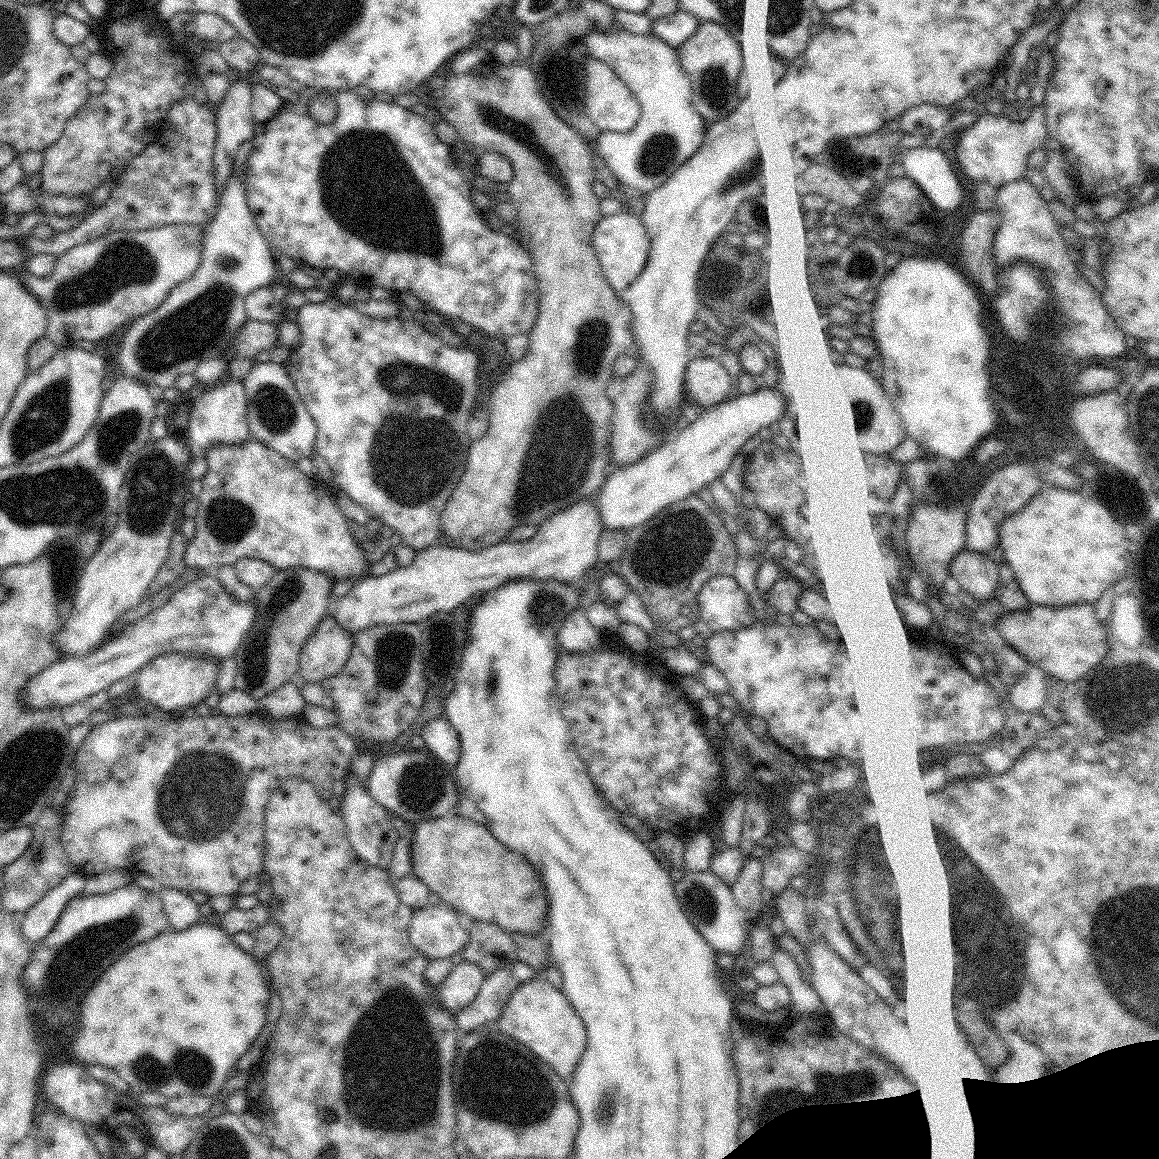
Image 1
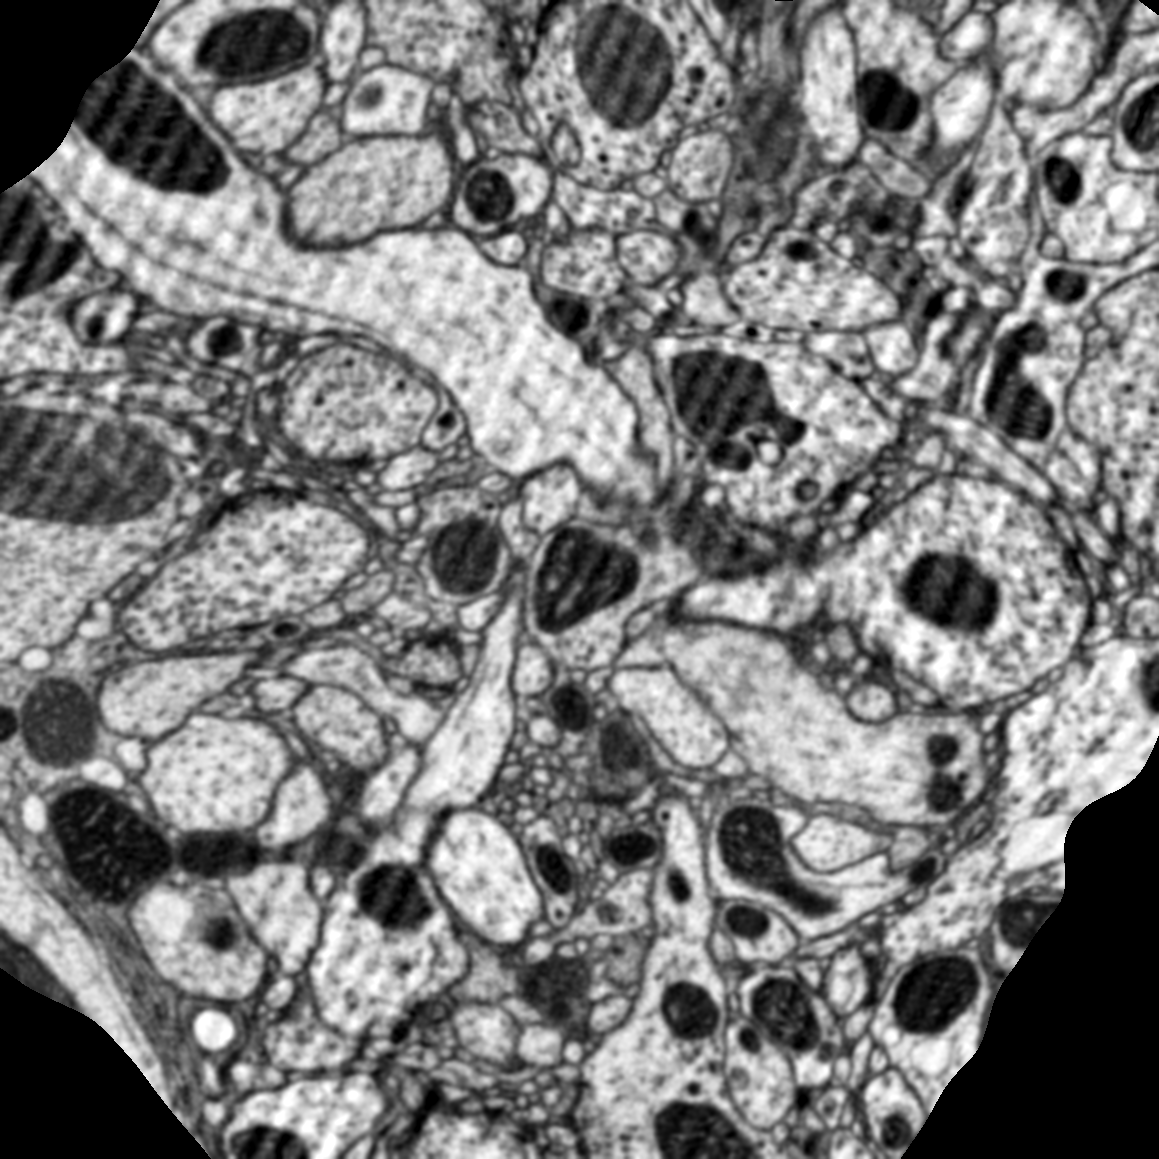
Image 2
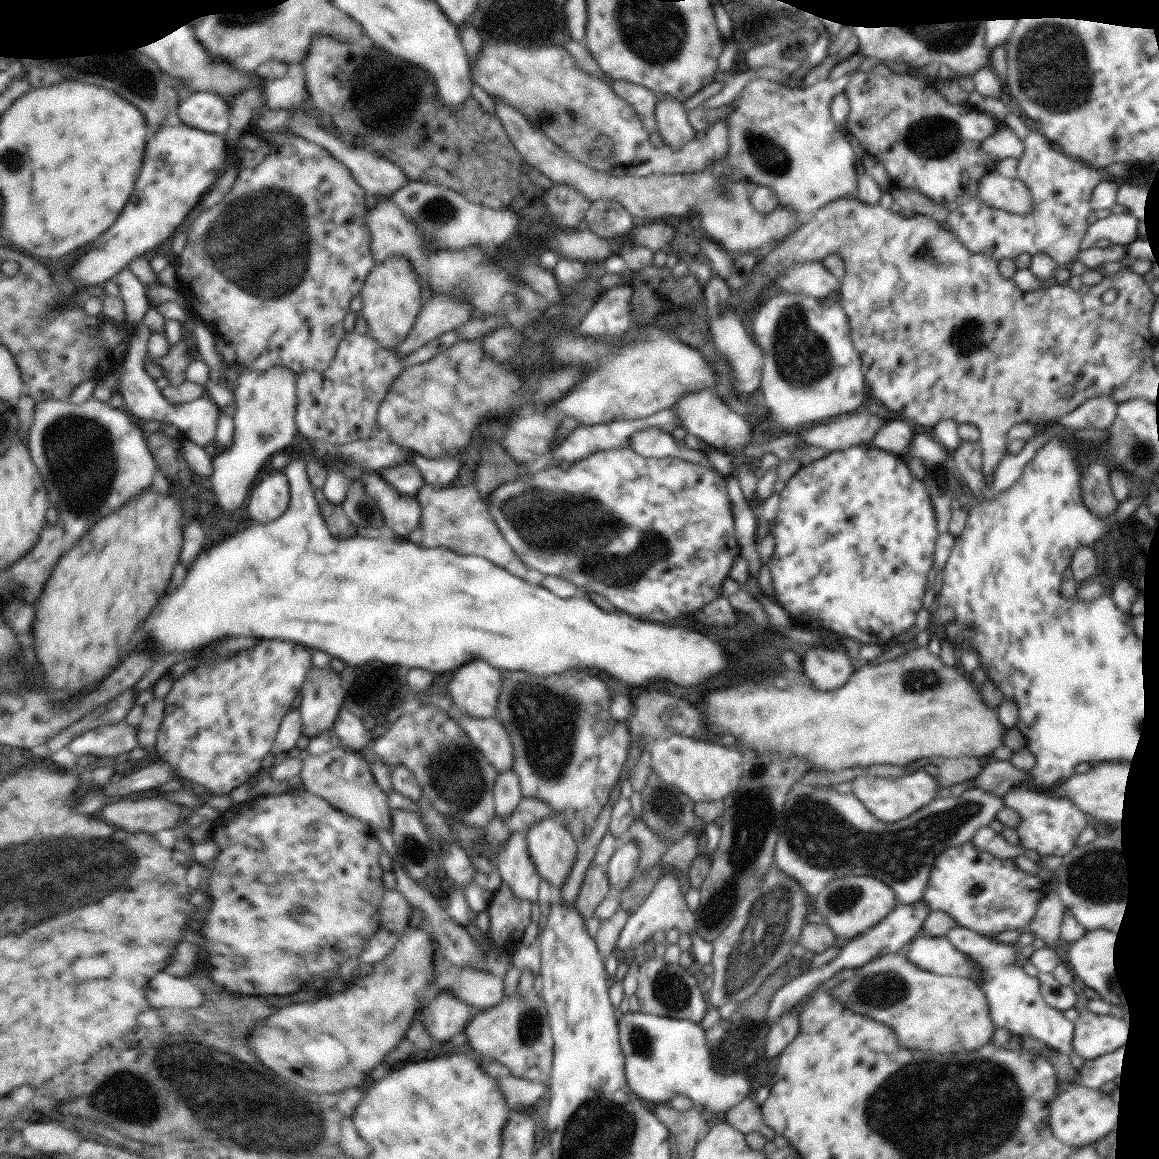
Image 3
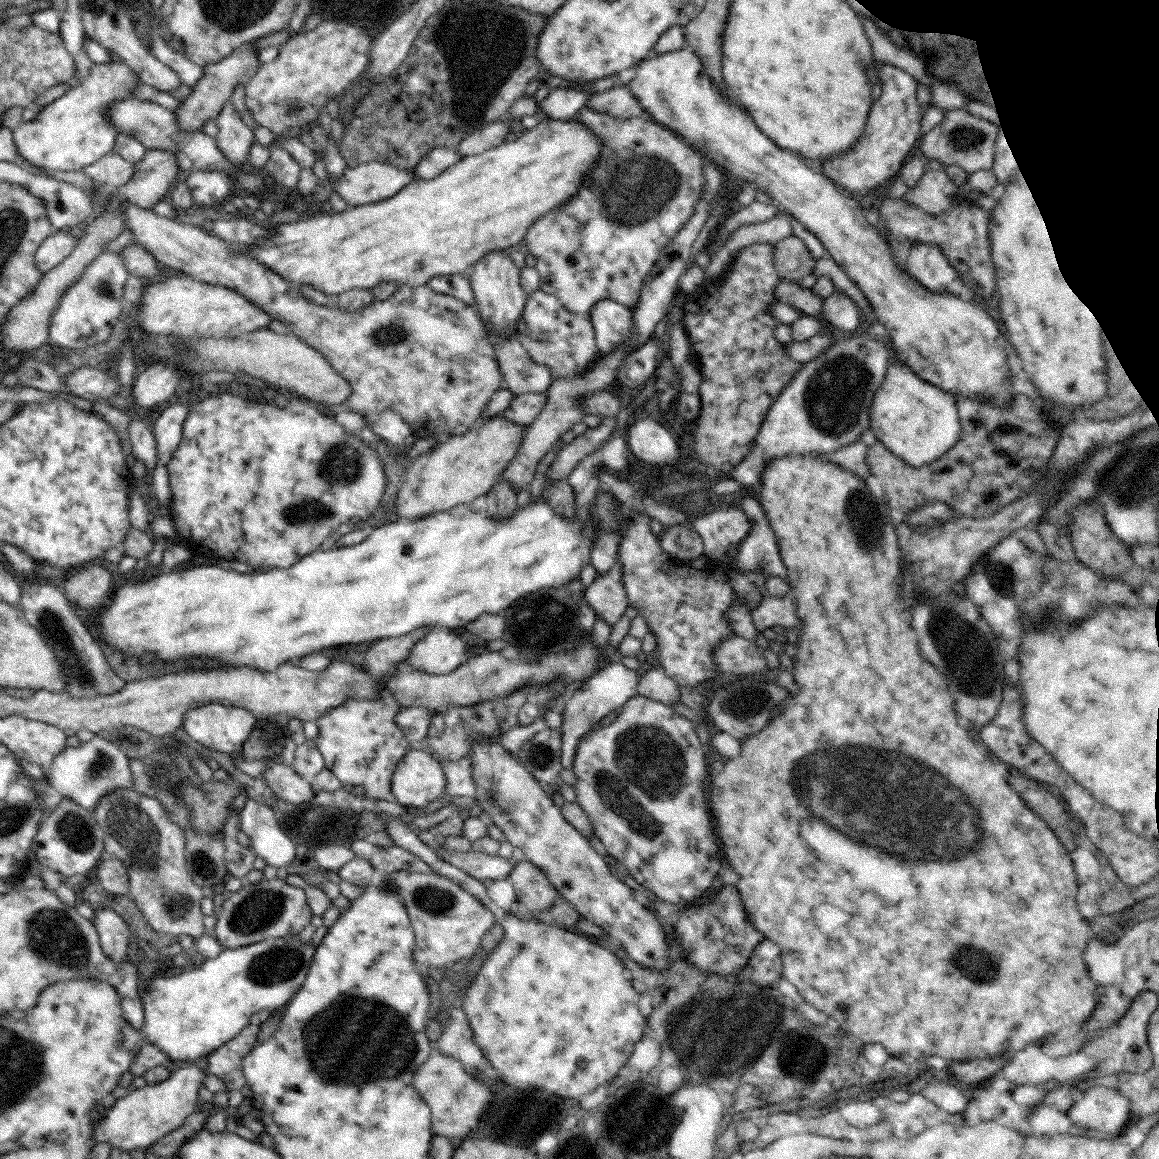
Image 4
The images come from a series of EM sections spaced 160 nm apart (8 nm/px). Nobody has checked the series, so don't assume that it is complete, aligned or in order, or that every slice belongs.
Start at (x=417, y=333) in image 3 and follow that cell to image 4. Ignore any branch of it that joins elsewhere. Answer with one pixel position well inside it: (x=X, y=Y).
(x=521, y=376)

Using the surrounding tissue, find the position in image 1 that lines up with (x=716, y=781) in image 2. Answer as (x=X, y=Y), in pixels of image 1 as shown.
(x=637, y=198)

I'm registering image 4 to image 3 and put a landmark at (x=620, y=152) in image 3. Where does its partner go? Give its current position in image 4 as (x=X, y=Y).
(x=283, y=107)

